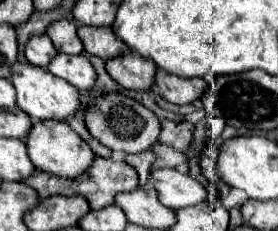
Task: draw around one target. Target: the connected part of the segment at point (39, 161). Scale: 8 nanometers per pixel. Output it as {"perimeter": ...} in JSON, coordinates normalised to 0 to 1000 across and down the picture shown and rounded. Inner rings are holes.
{"perimeter":[[[122,528],[86,615],[101,641],[101,675],[129,727],[230,771],[273,771],[302,753],[338,684],[324,632],[237,528]]]}

